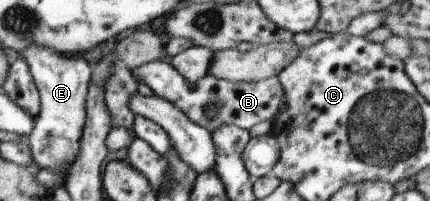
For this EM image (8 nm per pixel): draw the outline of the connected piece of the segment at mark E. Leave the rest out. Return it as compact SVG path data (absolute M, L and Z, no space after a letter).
M30 45L24 53L20 54L21 57L24 57L28 62L28 65L31 67L32 75L35 77L36 85L39 86L39 90L41 93L41 112L39 113L39 117L37 118L37 122L35 123L34 132L29 136L29 149L31 150L32 157L34 161L38 164L38 167L42 169L54 169L54 171L60 171L60 173L64 173L66 175L66 179L68 179L68 172L72 169L72 165L74 165L74 161L78 159L78 153L80 153L80 143L82 143L82 136L84 135L84 128L87 125L87 99L88 99L88 89L90 88L90 81L92 79L92 71L93 66L79 55L62 55L60 51L56 51L56 49L48 49L48 47L44 47L44 45Z

